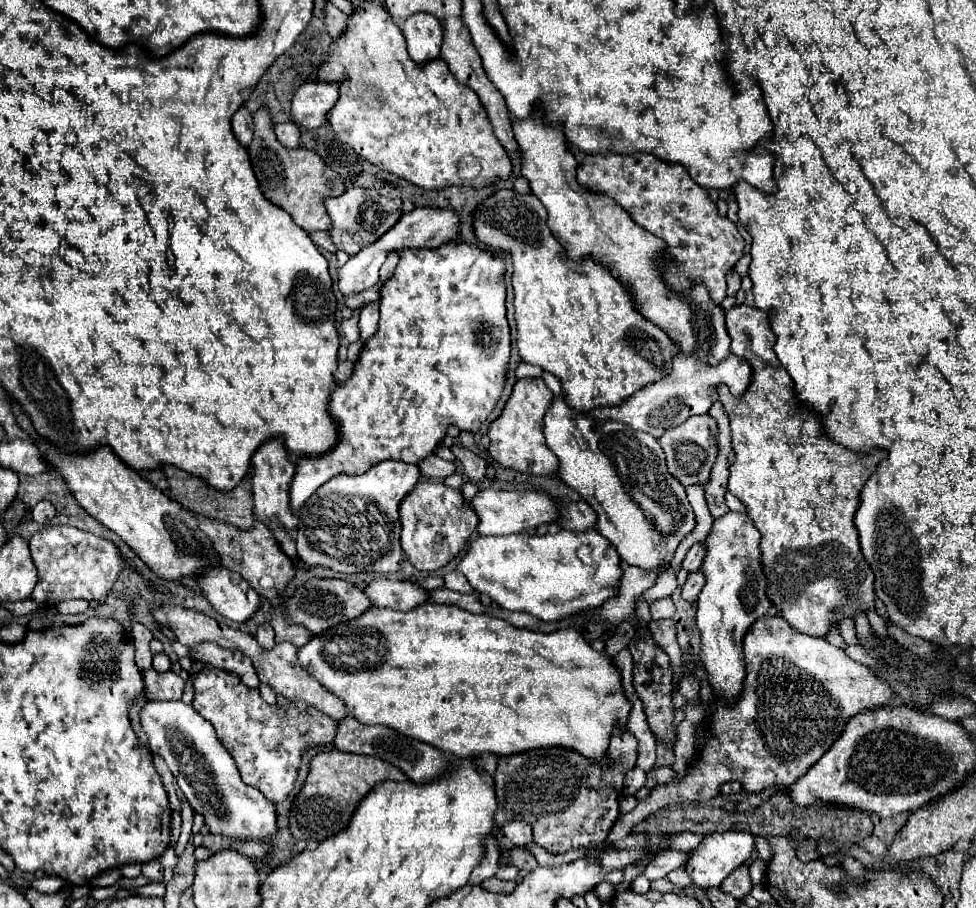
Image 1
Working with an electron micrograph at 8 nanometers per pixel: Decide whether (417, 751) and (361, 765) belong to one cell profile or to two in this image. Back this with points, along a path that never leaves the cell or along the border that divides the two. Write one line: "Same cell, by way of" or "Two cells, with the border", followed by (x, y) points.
Two cells, with the border (332, 748), (342, 752), (377, 756), (384, 760), (384, 762), (389, 762), (402, 770), (409, 779)

